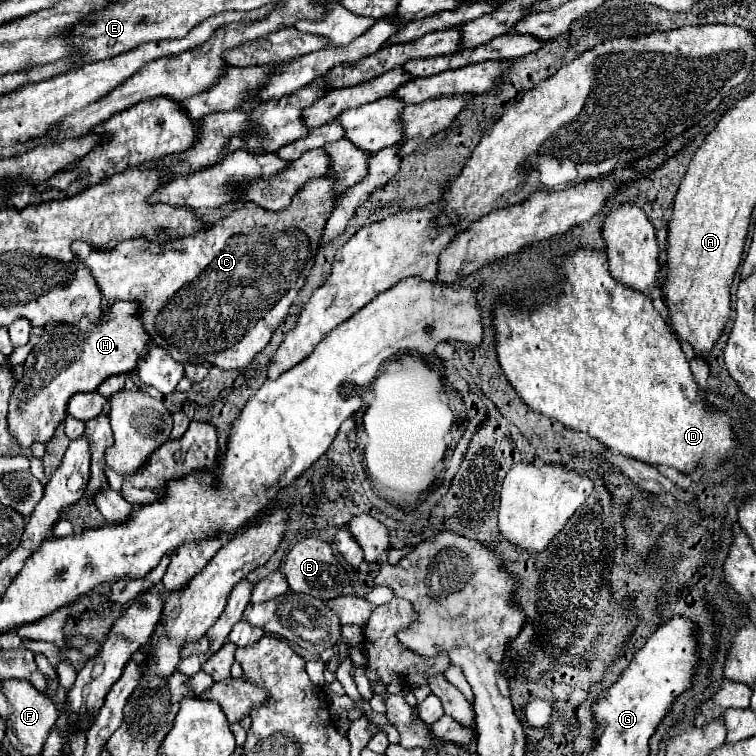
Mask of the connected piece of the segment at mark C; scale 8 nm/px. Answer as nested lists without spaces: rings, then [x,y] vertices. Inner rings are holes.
[[[313,178],[293,196],[291,204],[279,212],[269,212],[253,202],[235,208],[207,230],[175,238],[157,246],[145,238],[125,240],[113,250],[95,250],[87,242],[73,242],[71,250],[81,256],[93,272],[107,304],[115,300],[141,302],[141,320],[153,342],[165,348],[177,362],[211,364],[217,368],[245,368],[269,342],[273,330],[289,312],[291,302],[307,280],[319,250],[323,228],[335,206],[333,178]]]

